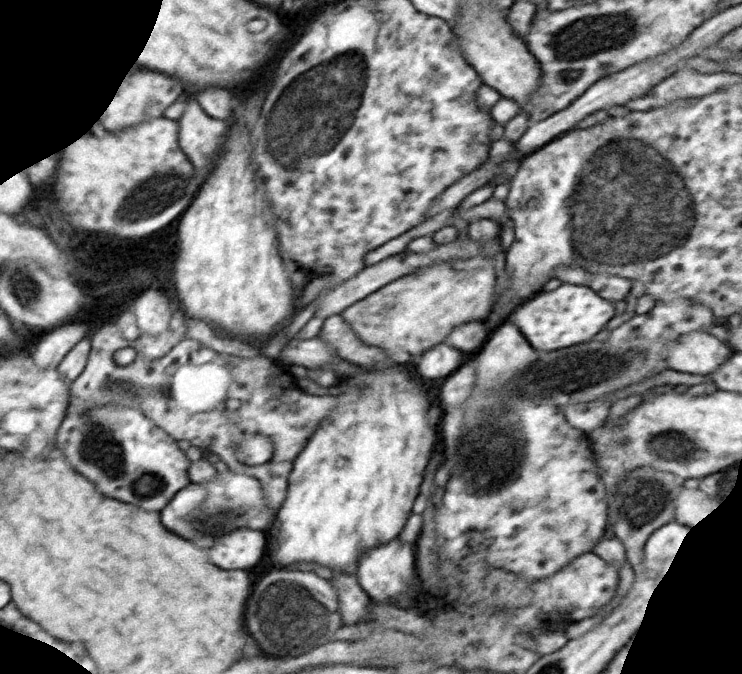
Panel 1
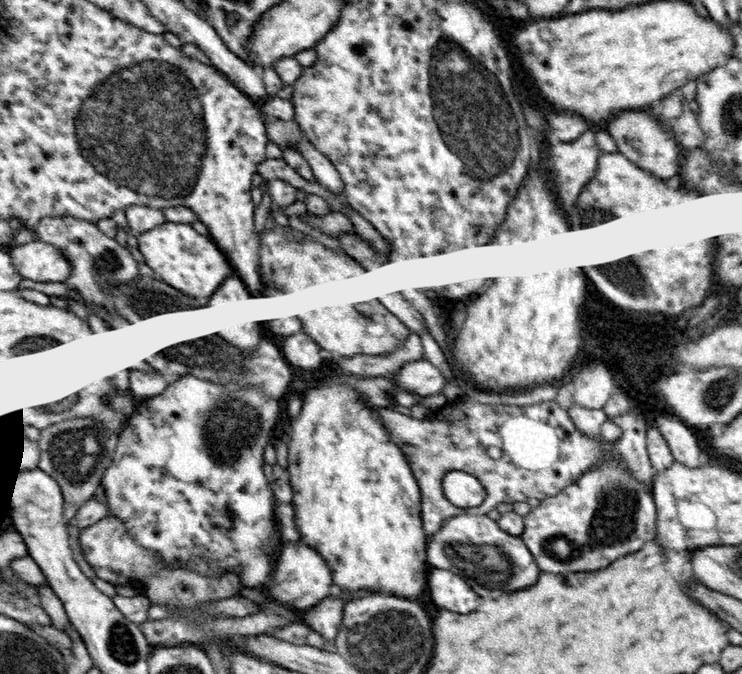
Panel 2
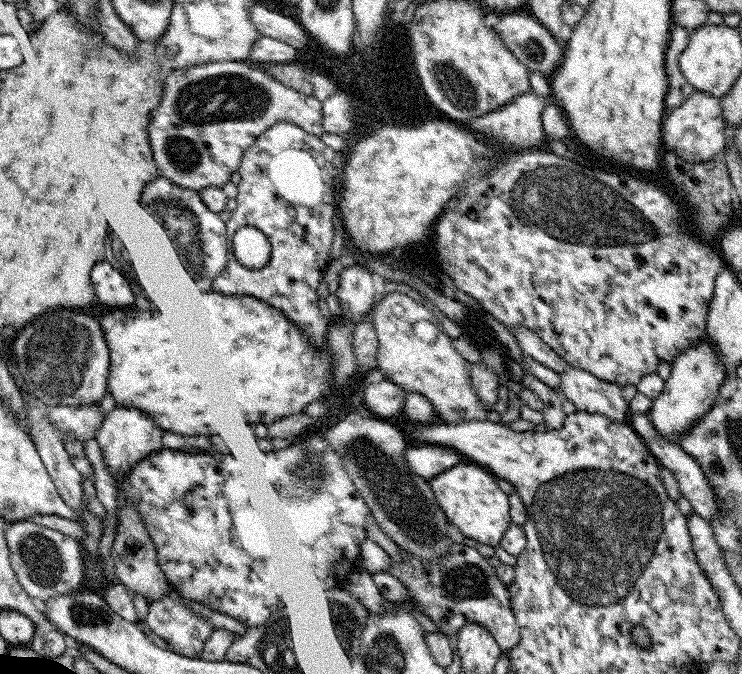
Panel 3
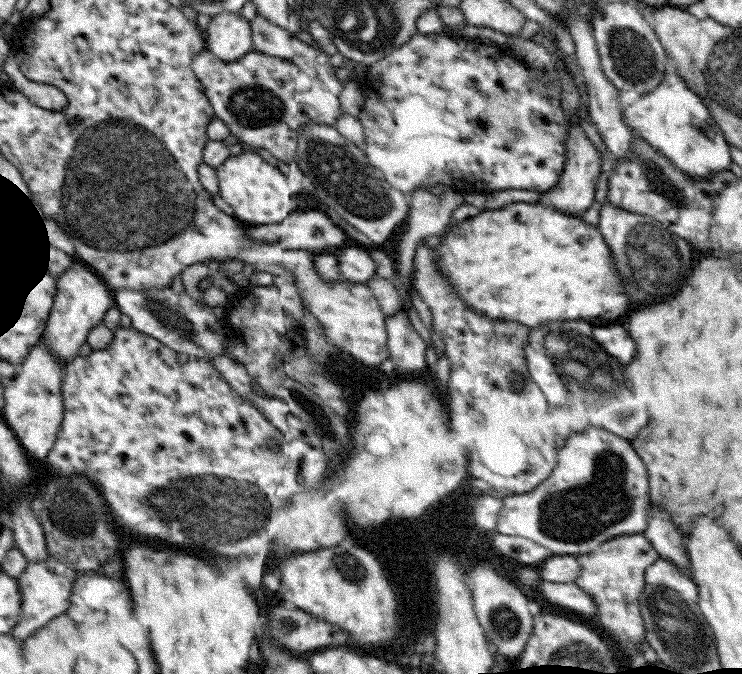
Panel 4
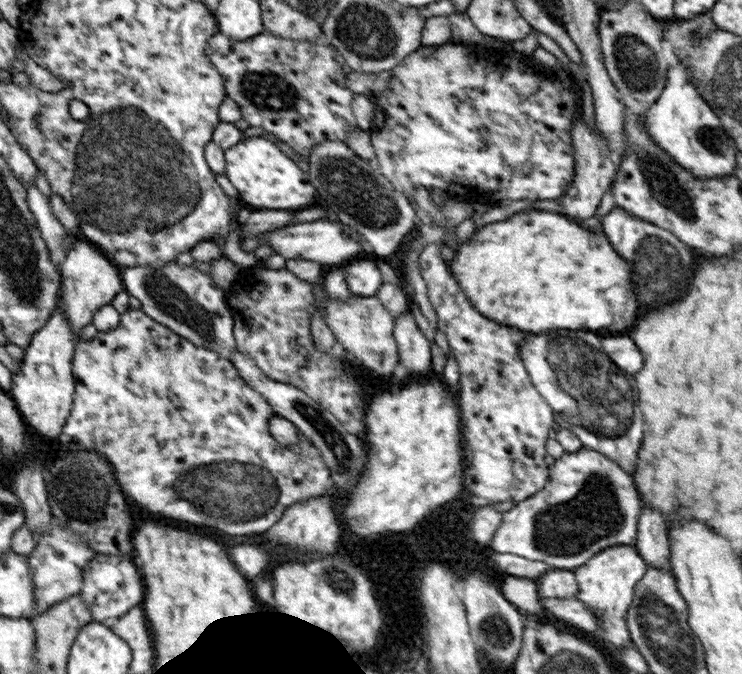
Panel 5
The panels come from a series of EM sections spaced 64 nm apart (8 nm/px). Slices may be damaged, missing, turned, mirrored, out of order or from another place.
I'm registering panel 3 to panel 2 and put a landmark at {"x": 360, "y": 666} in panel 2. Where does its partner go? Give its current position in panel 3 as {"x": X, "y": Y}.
{"x": 38, "y": 383}

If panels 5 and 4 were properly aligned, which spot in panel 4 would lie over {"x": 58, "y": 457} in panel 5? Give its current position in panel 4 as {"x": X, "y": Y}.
{"x": 50, "y": 472}

